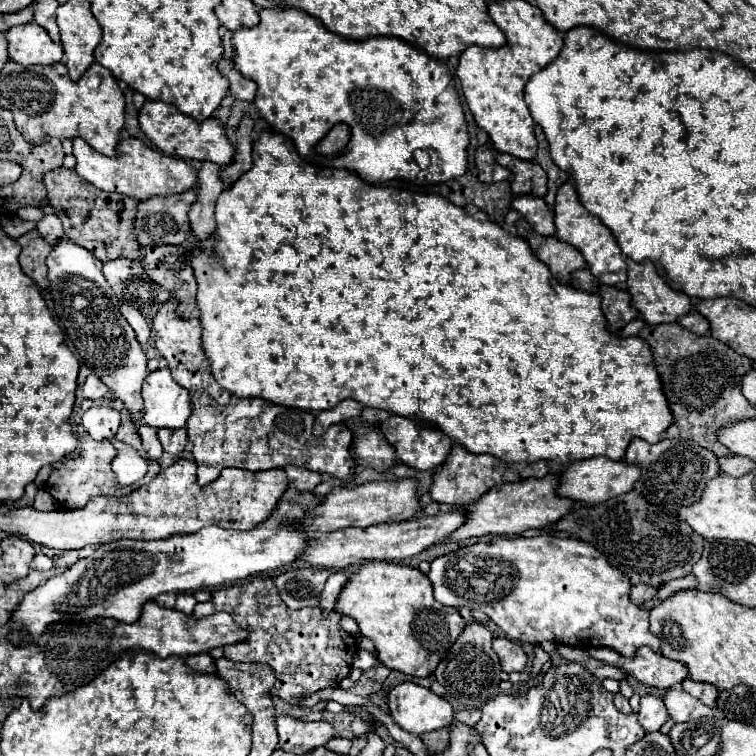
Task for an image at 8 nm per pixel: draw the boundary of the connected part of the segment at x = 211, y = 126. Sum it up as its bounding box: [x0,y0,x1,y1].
[140,100,236,166]

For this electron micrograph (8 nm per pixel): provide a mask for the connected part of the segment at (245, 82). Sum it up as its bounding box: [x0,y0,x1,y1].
[220,65,256,102]

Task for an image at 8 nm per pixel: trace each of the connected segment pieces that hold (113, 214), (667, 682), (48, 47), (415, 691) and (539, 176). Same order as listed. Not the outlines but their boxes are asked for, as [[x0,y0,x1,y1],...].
[[44,168,142,262],[588,648,688,690],[6,22,64,66],[388,682,454,736],[496,154,546,196]]

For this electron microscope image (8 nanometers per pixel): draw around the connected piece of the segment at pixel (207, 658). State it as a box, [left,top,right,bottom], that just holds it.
[188,654,216,674]

